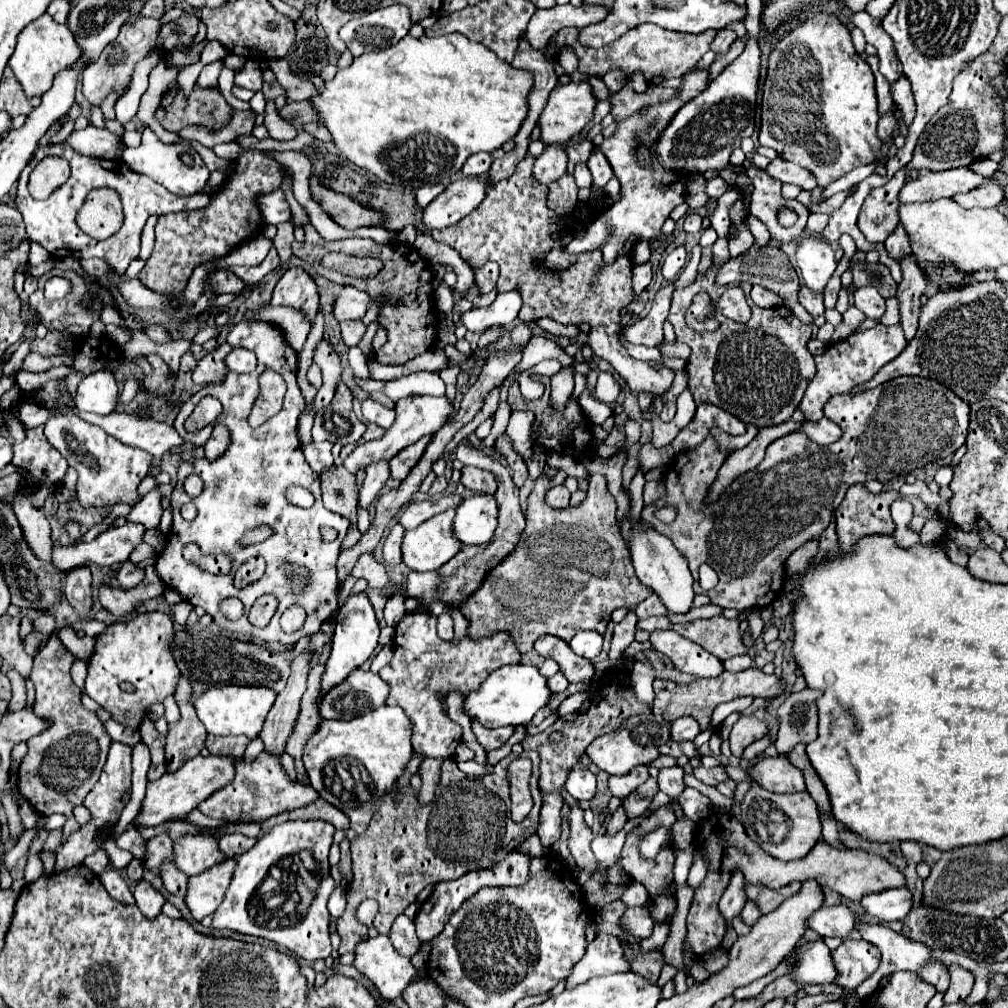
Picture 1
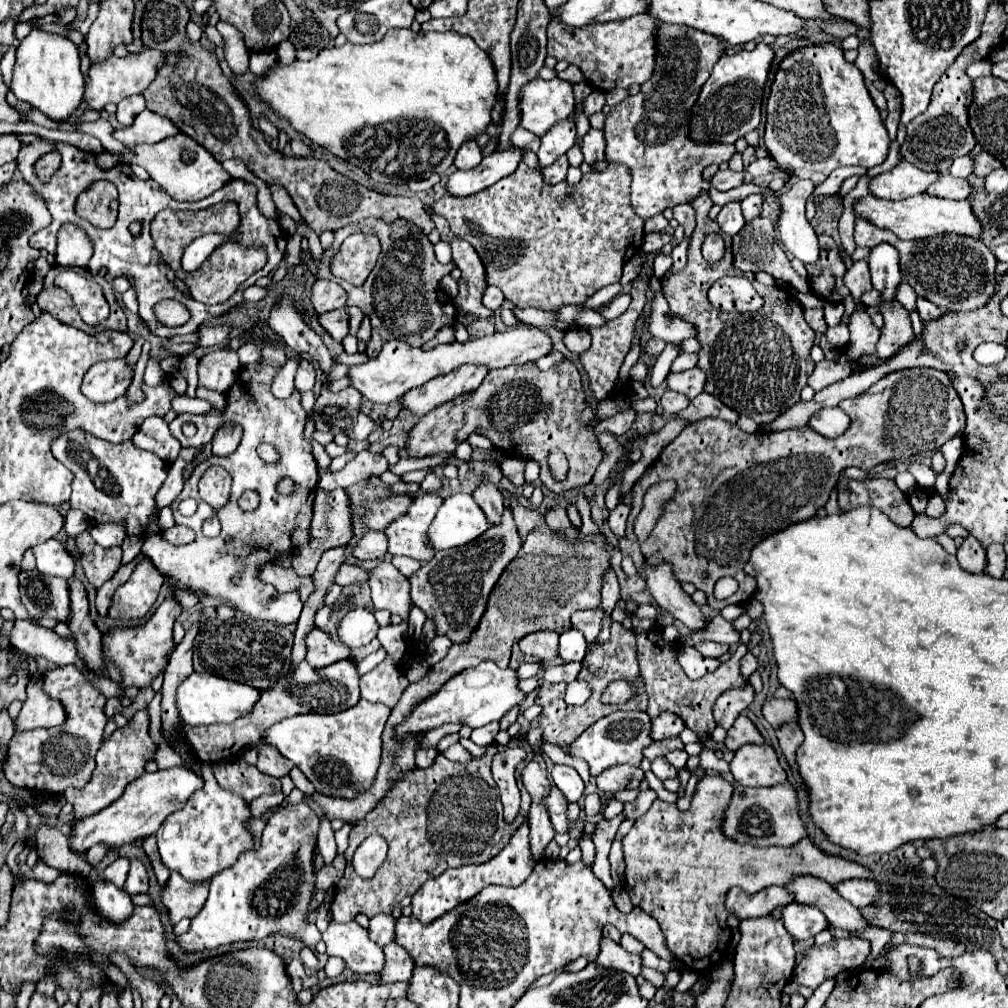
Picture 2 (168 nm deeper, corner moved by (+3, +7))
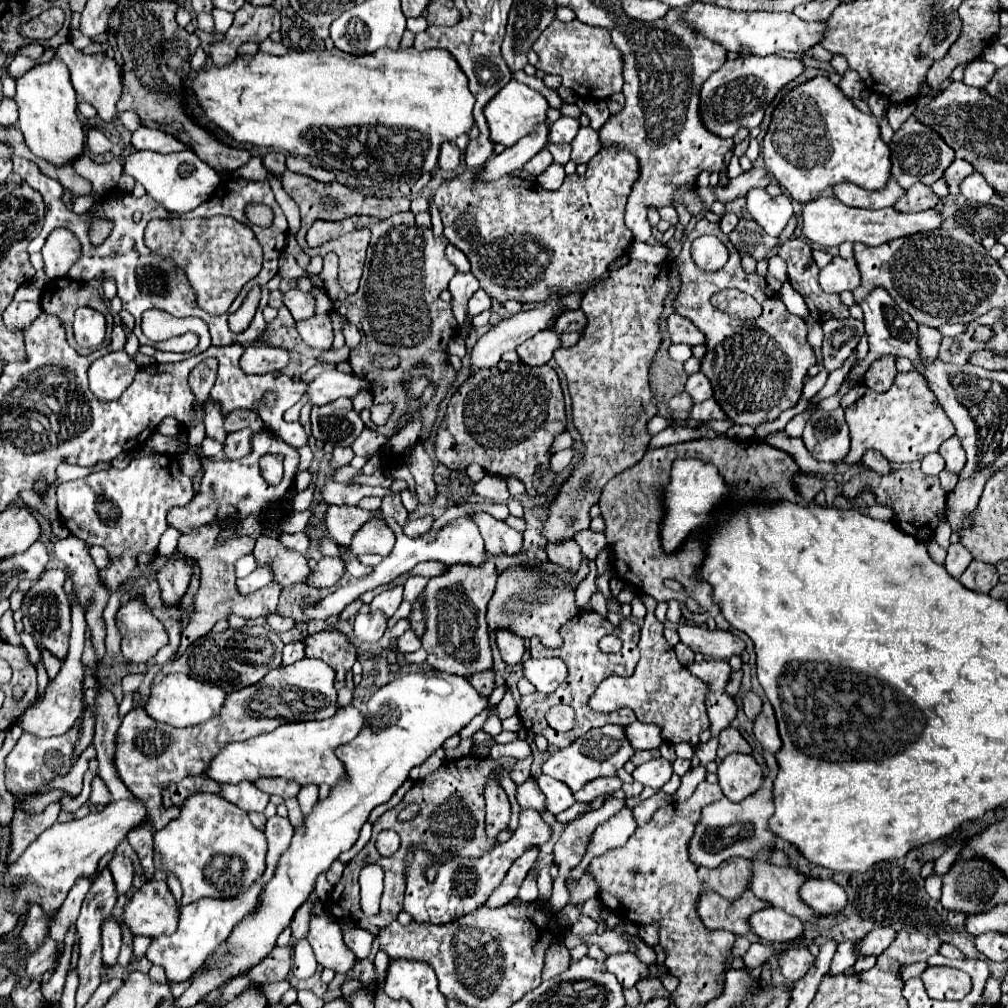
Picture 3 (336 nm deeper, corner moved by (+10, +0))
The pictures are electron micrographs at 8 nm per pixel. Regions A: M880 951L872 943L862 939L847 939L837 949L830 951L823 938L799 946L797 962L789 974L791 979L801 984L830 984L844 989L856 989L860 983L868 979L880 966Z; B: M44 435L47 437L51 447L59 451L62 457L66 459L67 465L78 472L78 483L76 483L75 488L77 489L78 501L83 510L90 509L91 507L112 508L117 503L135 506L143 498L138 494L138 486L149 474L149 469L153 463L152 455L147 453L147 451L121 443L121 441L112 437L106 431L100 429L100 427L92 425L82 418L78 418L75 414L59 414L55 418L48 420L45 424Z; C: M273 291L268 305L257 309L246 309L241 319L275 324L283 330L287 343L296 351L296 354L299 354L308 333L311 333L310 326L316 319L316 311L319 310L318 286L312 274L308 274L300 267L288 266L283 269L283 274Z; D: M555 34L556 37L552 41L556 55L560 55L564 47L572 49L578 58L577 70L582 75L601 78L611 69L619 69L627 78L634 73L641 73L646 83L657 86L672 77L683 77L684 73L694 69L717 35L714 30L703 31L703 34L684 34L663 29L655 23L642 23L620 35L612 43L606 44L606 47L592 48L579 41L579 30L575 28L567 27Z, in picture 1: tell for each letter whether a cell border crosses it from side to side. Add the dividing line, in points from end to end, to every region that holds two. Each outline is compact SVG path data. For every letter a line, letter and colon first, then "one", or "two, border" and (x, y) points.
A: two, border (831, 951), (831, 962), (836, 971), (833, 982)
B: one
C: two, border (268, 305), (283, 305), (291, 309), (298, 309), (304, 315), (304, 319), (309, 326)
D: one

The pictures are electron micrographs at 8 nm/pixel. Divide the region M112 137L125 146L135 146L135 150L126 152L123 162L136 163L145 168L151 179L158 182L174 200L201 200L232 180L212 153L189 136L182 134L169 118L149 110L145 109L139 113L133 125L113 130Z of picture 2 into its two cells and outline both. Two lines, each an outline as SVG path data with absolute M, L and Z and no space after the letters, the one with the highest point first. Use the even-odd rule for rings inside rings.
M145 109L135 118L133 125L113 130L112 137L129 147L160 142L168 139L168 136L176 136L179 132L169 118Z
M181 131L176 136L168 136L168 139L153 144L139 144L134 149L126 152L123 162L136 163L145 168L151 179L158 182L174 200L201 200L232 180L230 174L225 172L212 153Z

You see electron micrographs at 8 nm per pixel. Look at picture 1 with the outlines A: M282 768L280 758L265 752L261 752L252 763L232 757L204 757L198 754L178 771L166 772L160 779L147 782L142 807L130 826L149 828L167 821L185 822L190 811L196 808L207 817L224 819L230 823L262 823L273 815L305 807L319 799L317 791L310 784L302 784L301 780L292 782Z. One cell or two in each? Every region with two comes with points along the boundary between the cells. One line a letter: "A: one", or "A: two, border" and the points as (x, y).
A: two, border (237, 760), (233, 765), (234, 774), (231, 780), (204, 798), (197, 807)

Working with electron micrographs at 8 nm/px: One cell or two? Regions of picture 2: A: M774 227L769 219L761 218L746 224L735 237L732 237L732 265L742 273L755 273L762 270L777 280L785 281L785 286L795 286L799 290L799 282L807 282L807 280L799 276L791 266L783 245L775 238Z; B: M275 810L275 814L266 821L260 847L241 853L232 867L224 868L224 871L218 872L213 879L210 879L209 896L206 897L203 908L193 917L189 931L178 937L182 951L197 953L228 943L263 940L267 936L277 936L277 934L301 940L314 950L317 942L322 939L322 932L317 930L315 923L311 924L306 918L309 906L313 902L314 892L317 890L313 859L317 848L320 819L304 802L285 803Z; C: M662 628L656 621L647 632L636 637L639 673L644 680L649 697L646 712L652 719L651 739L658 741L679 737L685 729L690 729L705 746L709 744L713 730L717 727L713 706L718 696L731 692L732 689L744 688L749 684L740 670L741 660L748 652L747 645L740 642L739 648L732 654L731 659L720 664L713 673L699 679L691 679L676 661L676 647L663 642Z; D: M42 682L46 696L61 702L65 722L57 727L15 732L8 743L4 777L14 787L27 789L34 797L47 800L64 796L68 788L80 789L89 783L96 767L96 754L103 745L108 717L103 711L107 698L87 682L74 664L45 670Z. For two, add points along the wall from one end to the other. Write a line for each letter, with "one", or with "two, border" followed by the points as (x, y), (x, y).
A: one
B: one
C: two, border (652, 719), (667, 710), (679, 716), (684, 721), (686, 728)
D: one

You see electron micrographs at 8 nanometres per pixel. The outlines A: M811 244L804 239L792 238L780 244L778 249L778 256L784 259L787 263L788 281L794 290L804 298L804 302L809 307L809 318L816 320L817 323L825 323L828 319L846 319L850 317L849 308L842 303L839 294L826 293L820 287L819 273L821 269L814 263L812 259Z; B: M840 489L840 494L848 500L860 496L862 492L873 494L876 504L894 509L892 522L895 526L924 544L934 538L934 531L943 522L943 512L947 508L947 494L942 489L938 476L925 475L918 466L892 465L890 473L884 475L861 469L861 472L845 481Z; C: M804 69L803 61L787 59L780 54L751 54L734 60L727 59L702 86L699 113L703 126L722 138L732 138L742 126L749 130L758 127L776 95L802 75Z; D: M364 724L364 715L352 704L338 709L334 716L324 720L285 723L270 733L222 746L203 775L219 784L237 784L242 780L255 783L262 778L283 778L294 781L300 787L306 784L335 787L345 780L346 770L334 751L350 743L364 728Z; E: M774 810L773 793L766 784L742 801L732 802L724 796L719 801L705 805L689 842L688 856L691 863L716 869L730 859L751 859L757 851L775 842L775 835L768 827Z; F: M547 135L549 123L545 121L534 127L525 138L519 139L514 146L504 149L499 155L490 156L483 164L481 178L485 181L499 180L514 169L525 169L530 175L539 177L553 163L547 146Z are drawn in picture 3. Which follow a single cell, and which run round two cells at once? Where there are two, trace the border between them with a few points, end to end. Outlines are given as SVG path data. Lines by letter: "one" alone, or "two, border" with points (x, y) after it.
A: one
B: one
C: one
D: one
E: one
F: two, border (546, 146), (542, 147), (530, 158), (523, 168)

